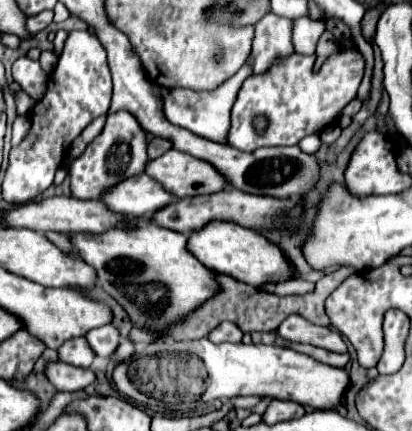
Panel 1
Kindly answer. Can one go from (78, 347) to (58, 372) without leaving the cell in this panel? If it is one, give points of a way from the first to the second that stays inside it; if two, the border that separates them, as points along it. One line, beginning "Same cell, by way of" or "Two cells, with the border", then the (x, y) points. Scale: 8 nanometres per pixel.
Two cells, with the border (55, 358), (58, 361), (63, 361), (64, 363), (69, 363), (70, 365), (76, 367), (93, 367)

